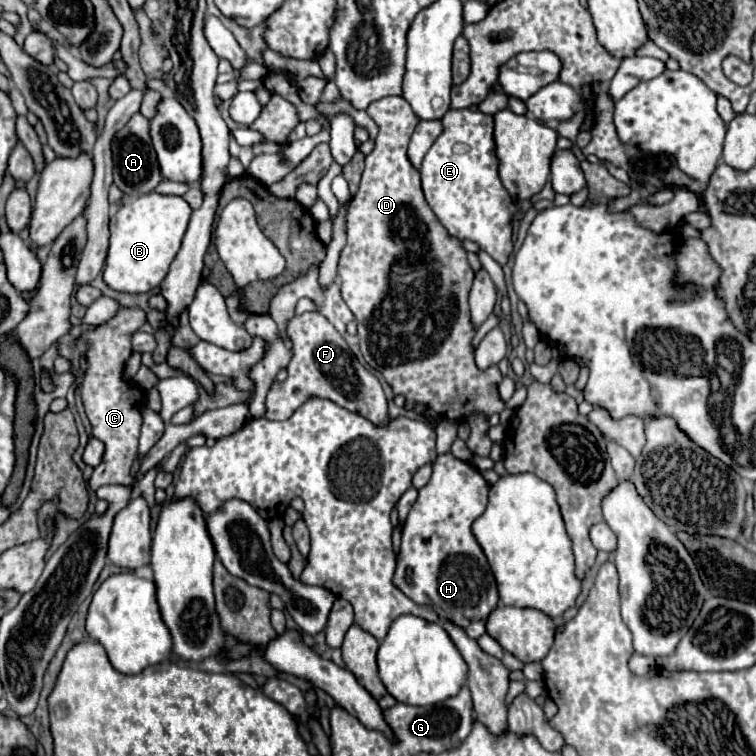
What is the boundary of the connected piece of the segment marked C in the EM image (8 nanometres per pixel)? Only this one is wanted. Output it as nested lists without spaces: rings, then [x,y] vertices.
[[[119,307],[115,317],[107,323],[97,325],[81,335],[87,341],[87,369],[81,383],[81,399],[85,413],[93,427],[93,437],[105,443],[103,461],[95,467],[89,489],[97,491],[101,485],[125,485],[133,487],[135,477],[131,475],[131,465],[137,457],[137,439],[141,431],[141,407],[145,405],[147,393],[141,387],[125,379],[125,363],[131,357],[131,335],[145,323],[145,311],[139,307]]]

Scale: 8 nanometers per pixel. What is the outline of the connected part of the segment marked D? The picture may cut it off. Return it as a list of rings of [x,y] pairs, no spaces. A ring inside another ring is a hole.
[[[399,95],[373,101],[367,113],[377,123],[379,135],[375,139],[375,149],[365,157],[361,185],[347,213],[347,245],[341,251],[337,271],[341,295],[359,327],[361,353],[365,361],[385,377],[395,395],[407,397],[407,407],[423,403],[443,419],[459,421],[467,419],[471,411],[483,411],[485,415],[499,413],[505,407],[497,393],[501,373],[497,367],[489,367],[487,371],[477,369],[471,349],[475,329],[469,319],[467,295],[475,277],[473,269],[467,263],[461,241],[445,231],[427,205],[419,171],[407,159],[407,145],[419,119]]]

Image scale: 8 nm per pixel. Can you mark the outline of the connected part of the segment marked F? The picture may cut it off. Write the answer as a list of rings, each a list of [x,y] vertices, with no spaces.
[[[303,313],[293,317],[287,325],[287,335],[293,343],[293,359],[289,365],[289,377],[285,381],[275,381],[265,399],[265,417],[267,419],[289,419],[299,405],[309,397],[331,399],[333,403],[357,411],[369,421],[381,425],[389,419],[387,399],[381,389],[381,383],[371,373],[355,373],[351,363],[351,349],[337,329],[319,313]]]

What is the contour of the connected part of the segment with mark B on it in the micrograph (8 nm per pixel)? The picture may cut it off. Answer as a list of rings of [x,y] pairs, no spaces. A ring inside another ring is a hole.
[[[159,193],[141,195],[131,203],[125,203],[111,221],[109,251],[103,271],[103,281],[121,293],[149,293],[165,279],[171,261],[175,259],[181,239],[187,231],[191,217],[189,203],[183,197],[167,197]]]

